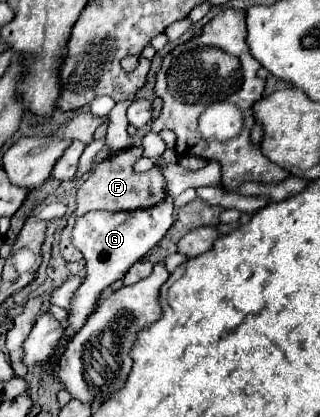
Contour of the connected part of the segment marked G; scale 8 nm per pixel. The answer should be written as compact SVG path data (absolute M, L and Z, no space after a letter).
M167 195L155 209L139 209L139 213L107 213L107 211L95 211L87 213L85 217L79 217L73 227L73 243L83 253L87 261L87 275L73 299L71 313L69 313L69 327L59 341L57 353L61 355L67 347L67 343L73 339L73 335L83 327L87 317L95 311L95 303L105 287L113 285L117 279L123 279L127 269L143 259L169 231L173 225L173 199Z

